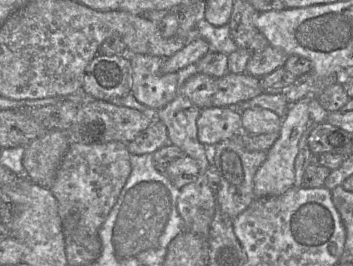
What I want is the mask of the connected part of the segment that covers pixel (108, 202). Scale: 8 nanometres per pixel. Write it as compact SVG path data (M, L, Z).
M120 141L92 144L71 142L50 188L58 203L61 221L64 221L70 210L79 211L79 228L84 229L88 235L98 235L131 173L130 155L127 144Z

